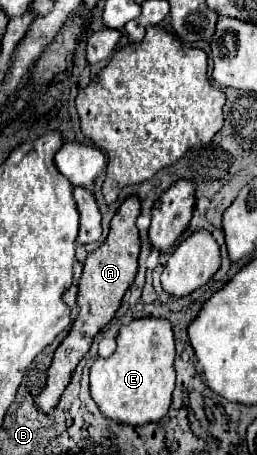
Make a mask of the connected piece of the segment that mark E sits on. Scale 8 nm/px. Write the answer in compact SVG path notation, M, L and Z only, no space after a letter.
M139 318L121 326L117 336L117 350L109 358L97 358L91 366L91 398L99 410L123 424L139 426L161 420L169 406L175 388L175 342L167 318Z

